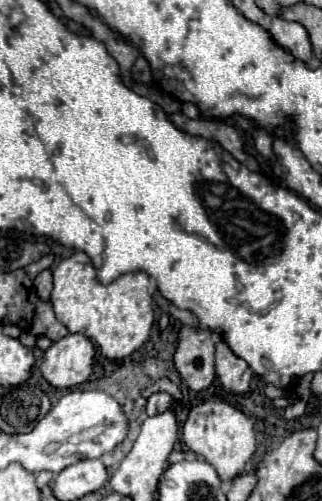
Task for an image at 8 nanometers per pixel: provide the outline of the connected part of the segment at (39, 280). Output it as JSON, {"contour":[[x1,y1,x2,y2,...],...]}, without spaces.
{"contour":[[42,270,34,278,34,288,36,288,36,294,40,296,40,300,48,302,50,300,50,292,52,292,52,272,50,270]]}

